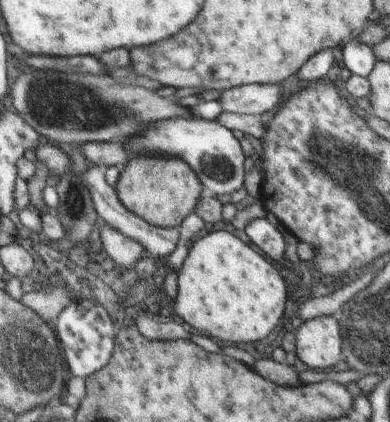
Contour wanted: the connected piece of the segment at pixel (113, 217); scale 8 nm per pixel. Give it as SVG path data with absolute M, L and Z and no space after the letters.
M89 165L89 167L87 167L87 171L83 173L83 183L85 183L85 189L89 189L91 201L93 201L98 217L101 217L105 223L114 227L117 231L120 231L127 239L137 241L137 243L143 247L143 251L147 253L147 257L151 257L153 261L162 262L168 255L171 255L171 253L175 251L175 247L177 247L177 243L179 242L179 230L177 228L153 227L153 225L149 225L147 221L139 219L135 213L127 211L127 209L121 205L121 201L119 201L119 197L117 197L116 189L109 186L105 180L105 175L103 171L99 169L99 166Z

